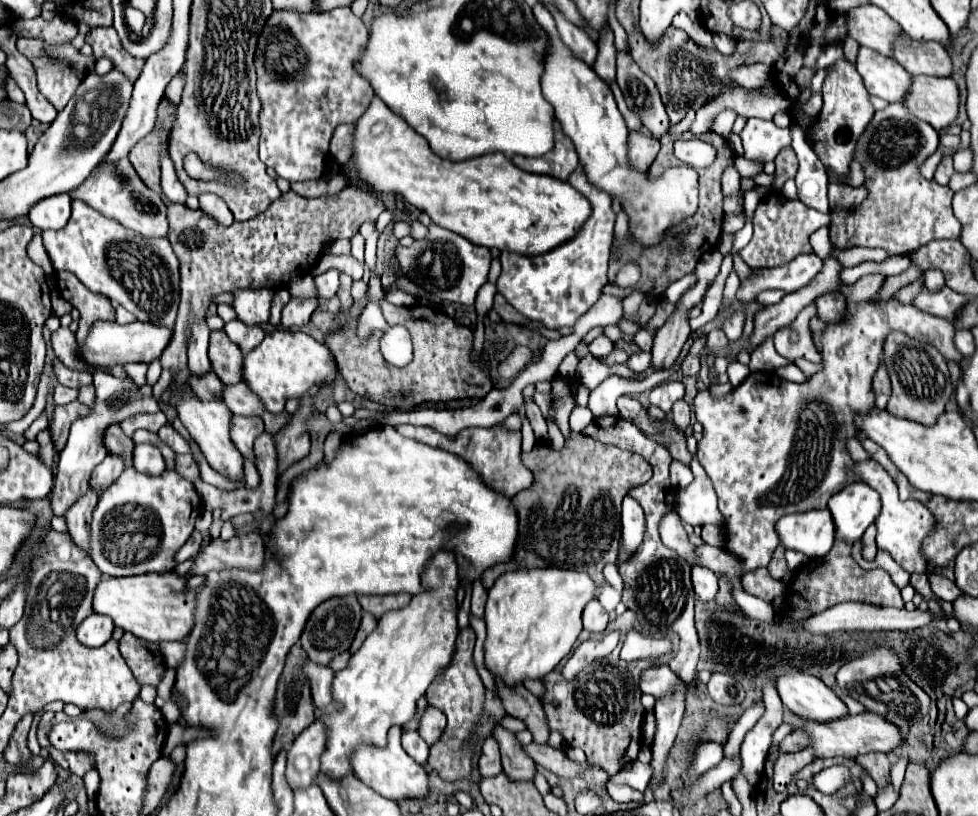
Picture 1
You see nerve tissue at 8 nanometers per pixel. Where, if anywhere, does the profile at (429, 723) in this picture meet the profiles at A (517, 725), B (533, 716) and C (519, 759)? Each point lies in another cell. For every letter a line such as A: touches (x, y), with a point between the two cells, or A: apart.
A: apart
B: apart
C: apart

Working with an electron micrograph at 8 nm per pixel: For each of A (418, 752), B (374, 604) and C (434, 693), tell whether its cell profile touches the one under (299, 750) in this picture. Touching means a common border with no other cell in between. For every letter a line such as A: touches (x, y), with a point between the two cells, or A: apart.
A: apart
B: apart
C: apart

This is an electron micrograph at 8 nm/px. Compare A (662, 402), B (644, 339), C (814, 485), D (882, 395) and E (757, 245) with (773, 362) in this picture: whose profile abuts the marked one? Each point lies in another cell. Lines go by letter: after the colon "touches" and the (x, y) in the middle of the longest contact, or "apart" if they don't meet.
A: apart
B: apart
C: touches (762, 370)
D: apart
E: apart

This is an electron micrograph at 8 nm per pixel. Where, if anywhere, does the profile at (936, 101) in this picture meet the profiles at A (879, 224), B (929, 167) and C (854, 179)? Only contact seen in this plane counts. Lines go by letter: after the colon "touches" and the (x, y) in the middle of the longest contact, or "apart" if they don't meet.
A: touches (918, 117)
B: apart
C: apart

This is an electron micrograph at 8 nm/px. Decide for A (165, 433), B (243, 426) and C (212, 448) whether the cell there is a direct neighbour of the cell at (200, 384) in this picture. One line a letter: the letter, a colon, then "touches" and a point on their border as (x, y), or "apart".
A: apart
B: apart
C: touches (200, 398)

